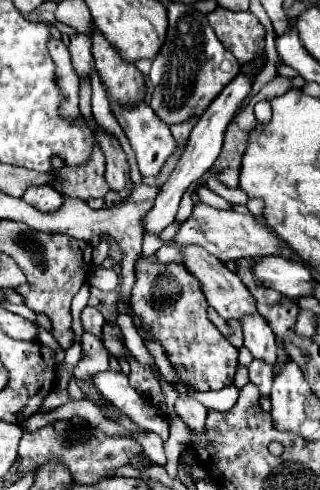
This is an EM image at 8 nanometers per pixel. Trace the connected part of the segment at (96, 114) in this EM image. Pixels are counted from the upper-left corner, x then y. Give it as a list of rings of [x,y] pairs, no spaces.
[[[94,70],[91,73],[90,80],[92,86],[92,115],[99,126],[112,132],[118,138],[120,145],[127,156],[131,180],[135,185],[140,185],[142,184],[142,176],[138,170],[134,153],[128,139],[122,132],[120,125],[111,113],[109,100],[97,70]]]

